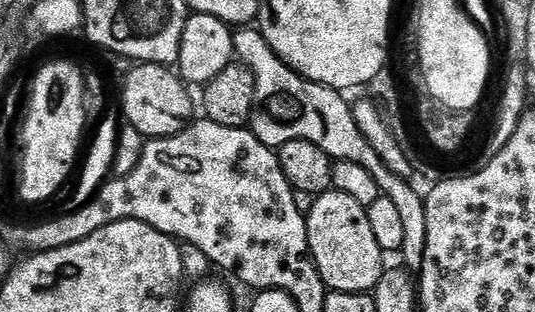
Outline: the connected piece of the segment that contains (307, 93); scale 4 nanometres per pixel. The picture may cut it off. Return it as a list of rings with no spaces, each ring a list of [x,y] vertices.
[[[244,25],[232,36],[232,50],[235,58],[254,73],[254,109],[250,130],[262,145],[279,149],[286,141],[310,141],[310,145],[318,145],[322,153],[326,153],[333,161],[354,161],[354,165],[362,165],[378,181],[381,195],[390,197],[398,208],[398,218],[402,221],[402,249],[399,258],[404,258],[403,266],[409,272],[419,273],[426,253],[426,209],[425,196],[419,195],[411,187],[409,180],[391,172],[383,163],[378,153],[371,148],[370,142],[358,129],[354,121],[353,104],[344,99],[341,92],[333,87],[318,85],[309,79],[303,79],[298,72],[290,69],[270,49],[259,29],[252,25]]]

